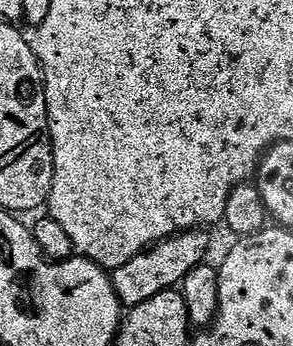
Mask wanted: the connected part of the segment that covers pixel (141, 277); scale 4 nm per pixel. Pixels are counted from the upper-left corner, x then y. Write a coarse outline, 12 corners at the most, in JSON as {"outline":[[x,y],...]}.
{"outline":[[204,229],[184,230],[112,271],[132,308],[180,287],[209,254]]}

